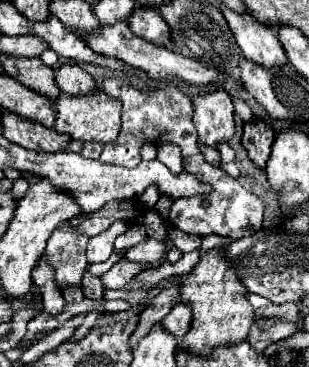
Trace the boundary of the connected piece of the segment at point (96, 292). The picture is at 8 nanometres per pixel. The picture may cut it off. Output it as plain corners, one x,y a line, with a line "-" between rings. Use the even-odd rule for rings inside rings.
88,272
84,274
82,278
82,290
84,290
84,296
86,298
102,298
102,292
104,292
104,286
100,282
98,276
90,276

